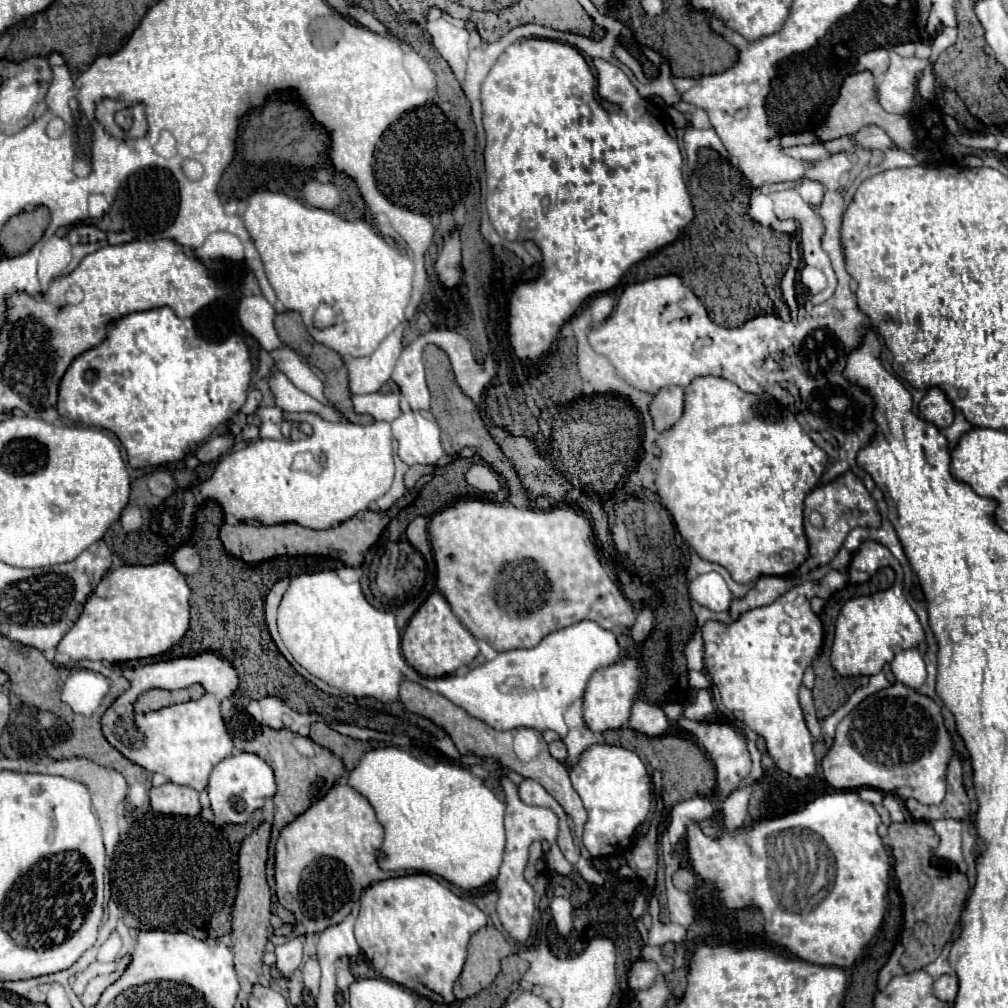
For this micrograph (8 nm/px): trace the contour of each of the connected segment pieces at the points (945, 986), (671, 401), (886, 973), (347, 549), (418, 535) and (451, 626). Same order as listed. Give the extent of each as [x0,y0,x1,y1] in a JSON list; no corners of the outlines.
[[934,975,958,1003],[650,387,684,431],[878,945,904,991],[220,511,390,567],[406,517,434,563],[402,591,478,677]]

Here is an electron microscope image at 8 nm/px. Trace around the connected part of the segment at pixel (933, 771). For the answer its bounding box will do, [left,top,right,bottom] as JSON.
[822,683,952,805]

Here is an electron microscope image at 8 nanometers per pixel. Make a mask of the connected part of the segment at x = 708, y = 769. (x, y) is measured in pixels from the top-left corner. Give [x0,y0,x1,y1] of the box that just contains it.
[602,729,716,805]

